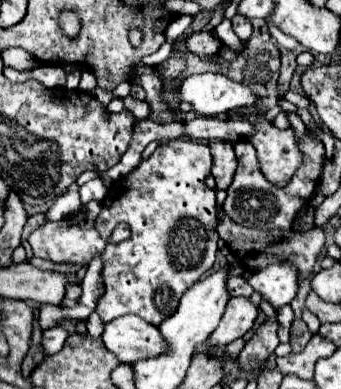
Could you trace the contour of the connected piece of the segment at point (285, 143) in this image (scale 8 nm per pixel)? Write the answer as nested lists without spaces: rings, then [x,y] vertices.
[[[252,114],[250,122],[256,126],[254,134],[248,138],[260,158],[260,168],[264,176],[272,184],[286,184],[290,180],[290,174],[298,164],[302,164],[302,154],[298,150],[296,138],[292,130],[278,130],[272,122],[266,118]]]

